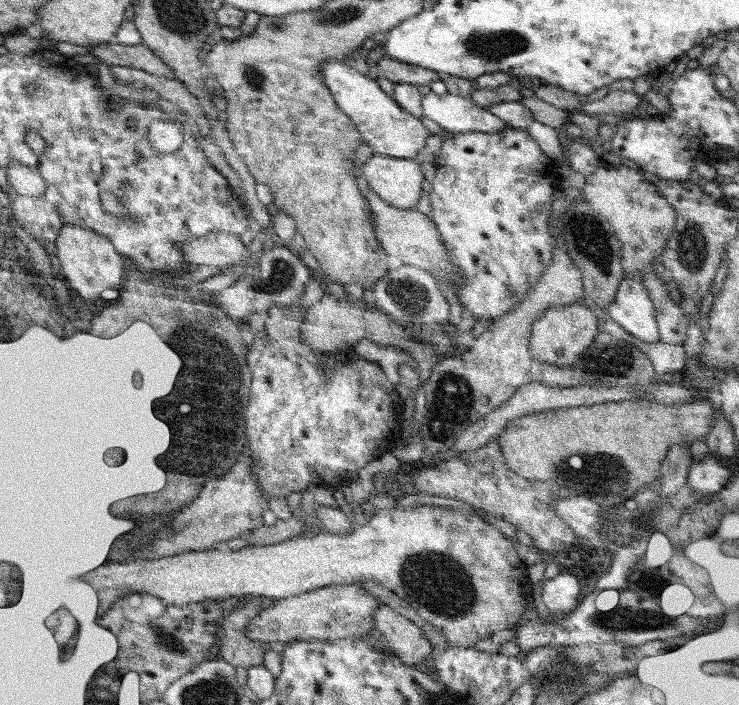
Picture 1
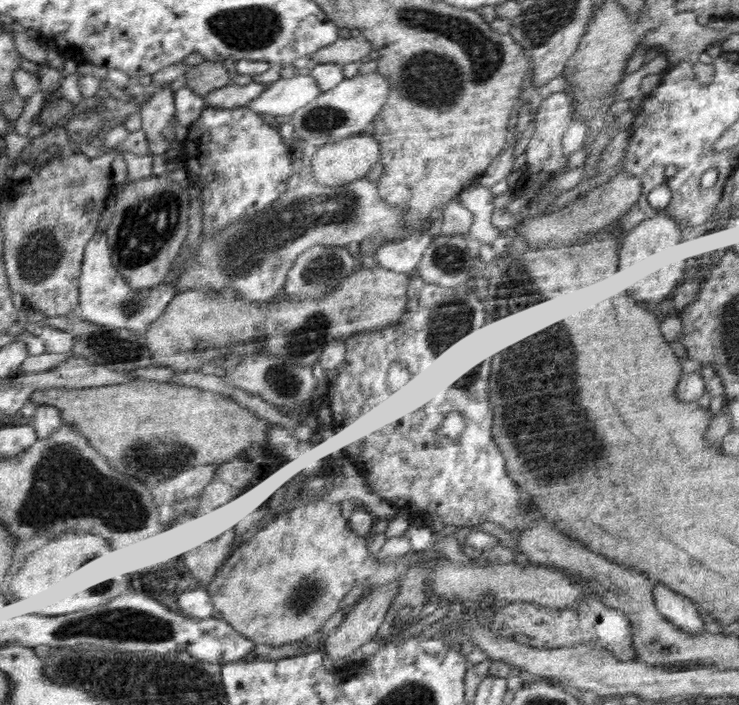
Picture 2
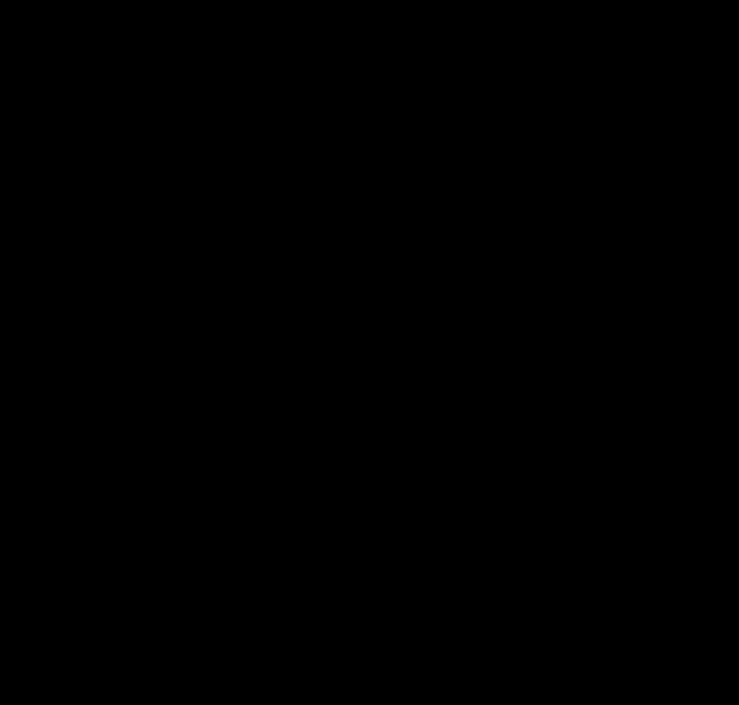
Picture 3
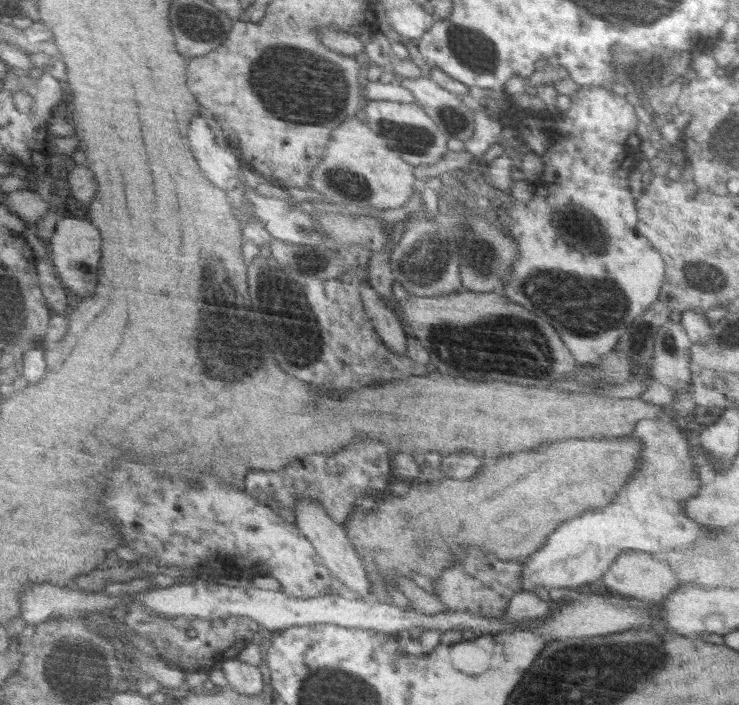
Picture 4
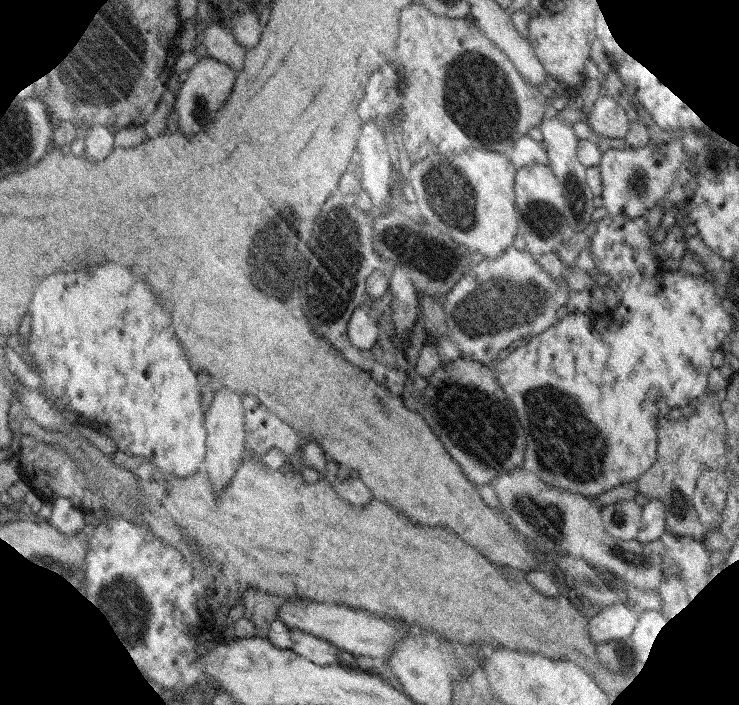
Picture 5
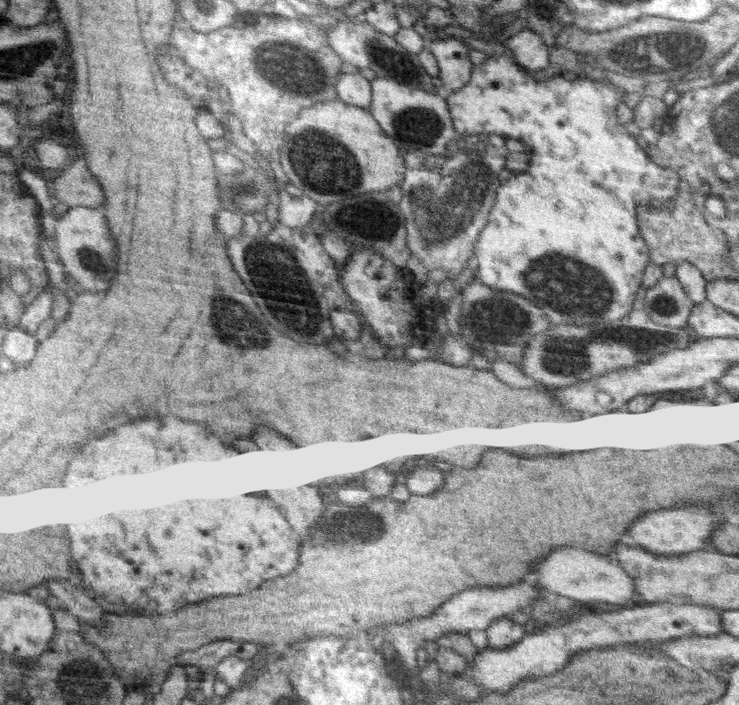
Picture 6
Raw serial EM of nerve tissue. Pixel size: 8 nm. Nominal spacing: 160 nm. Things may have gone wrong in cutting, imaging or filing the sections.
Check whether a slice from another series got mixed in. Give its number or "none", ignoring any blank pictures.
none

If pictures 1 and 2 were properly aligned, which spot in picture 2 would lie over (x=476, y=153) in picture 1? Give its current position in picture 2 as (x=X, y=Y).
(x=253, y=135)

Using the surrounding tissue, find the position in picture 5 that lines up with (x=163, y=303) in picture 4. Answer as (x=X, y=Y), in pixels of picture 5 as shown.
(x=240, y=184)

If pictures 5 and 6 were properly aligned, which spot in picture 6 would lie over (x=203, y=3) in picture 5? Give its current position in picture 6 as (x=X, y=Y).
(x=19, y=172)

